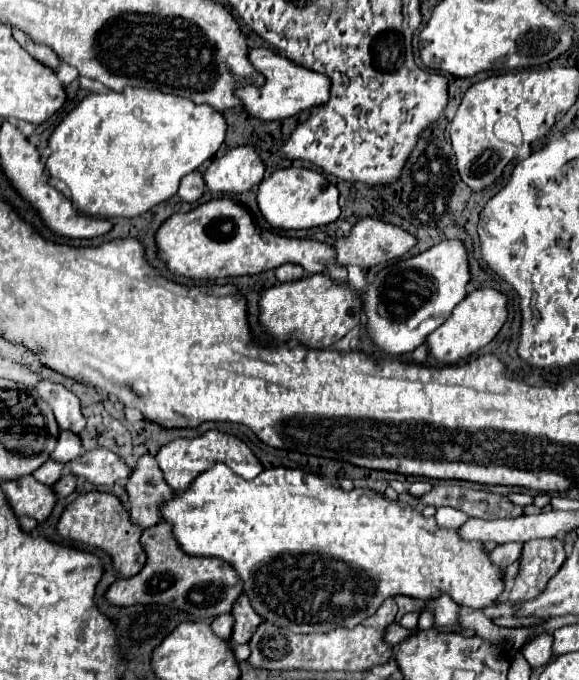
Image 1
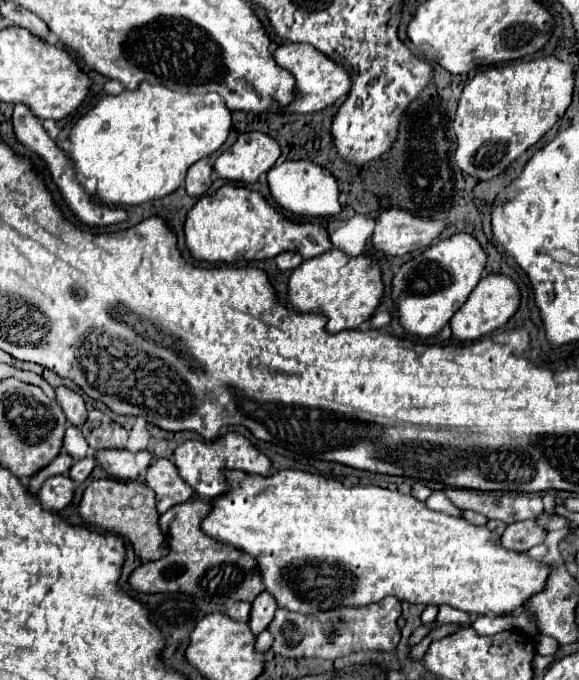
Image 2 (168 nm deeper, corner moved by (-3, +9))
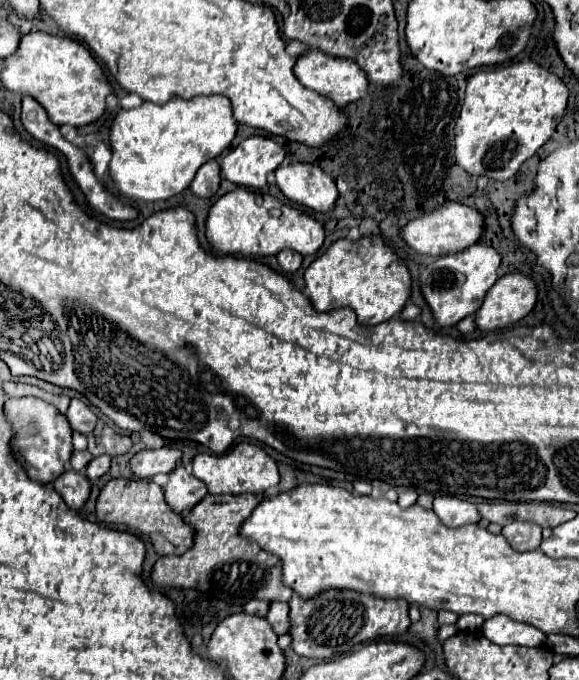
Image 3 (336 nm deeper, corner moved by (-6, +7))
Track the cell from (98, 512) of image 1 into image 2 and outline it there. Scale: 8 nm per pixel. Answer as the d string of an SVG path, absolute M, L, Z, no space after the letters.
M96 479L92 485L86 487L80 503L78 503L78 515L82 521L100 527L108 533L120 535L128 539L134 547L134 553L140 557L142 563L156 561L168 553L166 537L158 529L158 513L154 505L154 493L144 485L138 483L138 493L132 495L130 483L124 481L112 481L112 479Z

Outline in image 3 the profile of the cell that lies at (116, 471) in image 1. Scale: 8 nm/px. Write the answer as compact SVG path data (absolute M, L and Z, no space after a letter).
M173 447L145 449L145 451L139 451L131 459L131 469L133 469L135 477L151 479L155 483L165 486L169 474L177 467L181 457L183 457L183 453Z

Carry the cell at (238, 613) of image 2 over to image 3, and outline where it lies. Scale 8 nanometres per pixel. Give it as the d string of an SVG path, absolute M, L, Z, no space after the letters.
M251 599L249 603L245 603L245 613L249 615L255 615L255 617L265 617L267 611L269 611L269 601L261 601L261 599Z

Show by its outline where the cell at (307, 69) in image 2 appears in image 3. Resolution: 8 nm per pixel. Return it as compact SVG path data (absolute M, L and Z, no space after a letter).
M309 51L309 53L301 55L297 59L295 73L297 73L297 79L305 87L309 87L309 89L333 99L339 107L345 107L349 103L355 103L355 101L363 99L367 95L367 89L369 89L369 81L365 81L367 75L363 73L363 69L353 59L329 57L329 55L323 55L319 51Z

